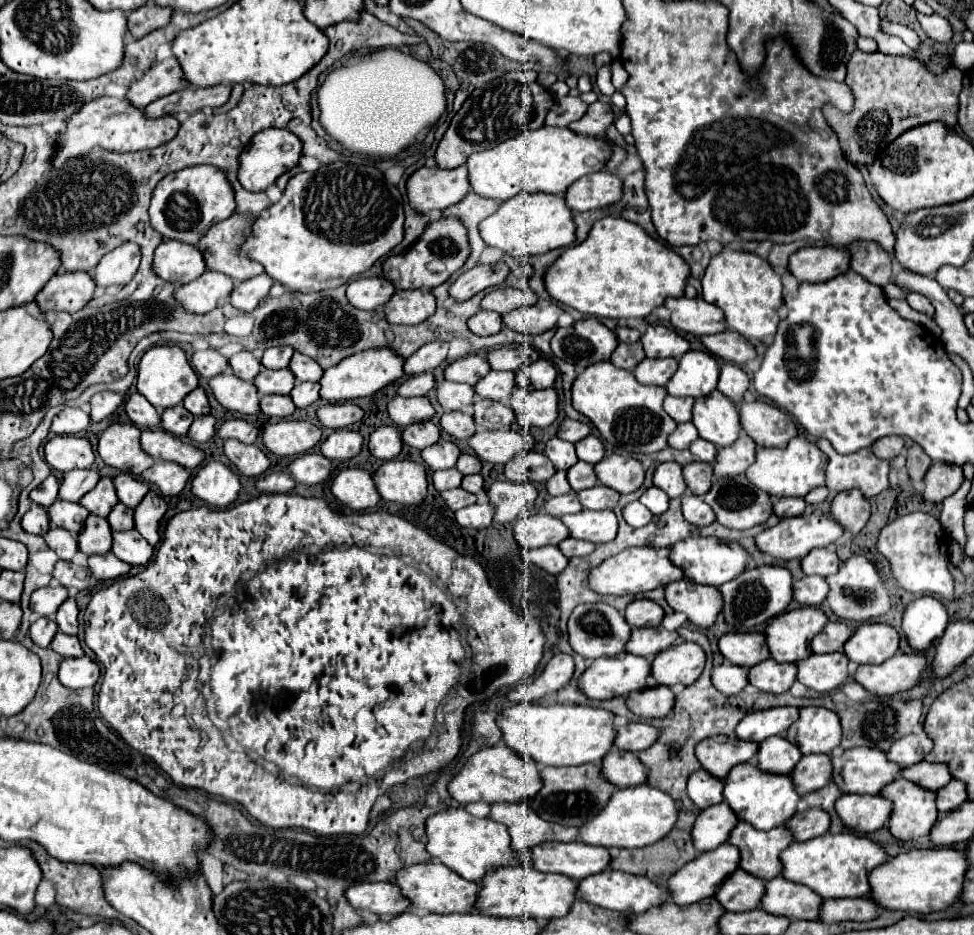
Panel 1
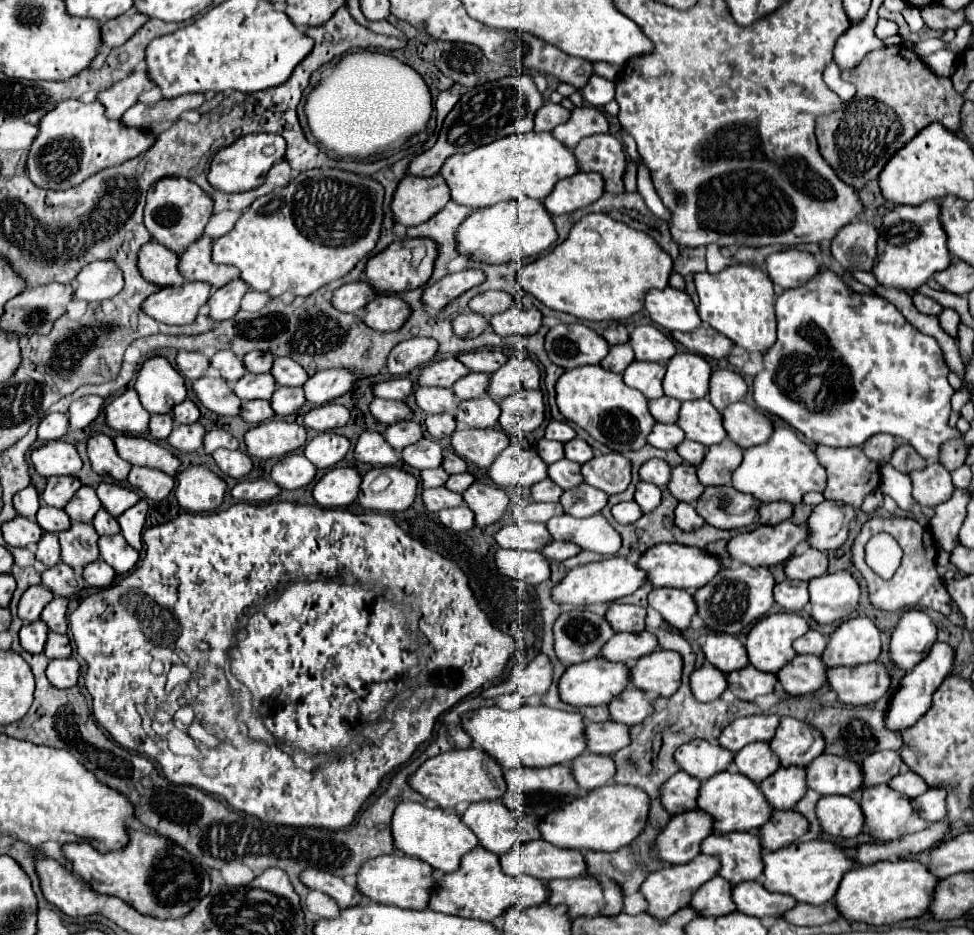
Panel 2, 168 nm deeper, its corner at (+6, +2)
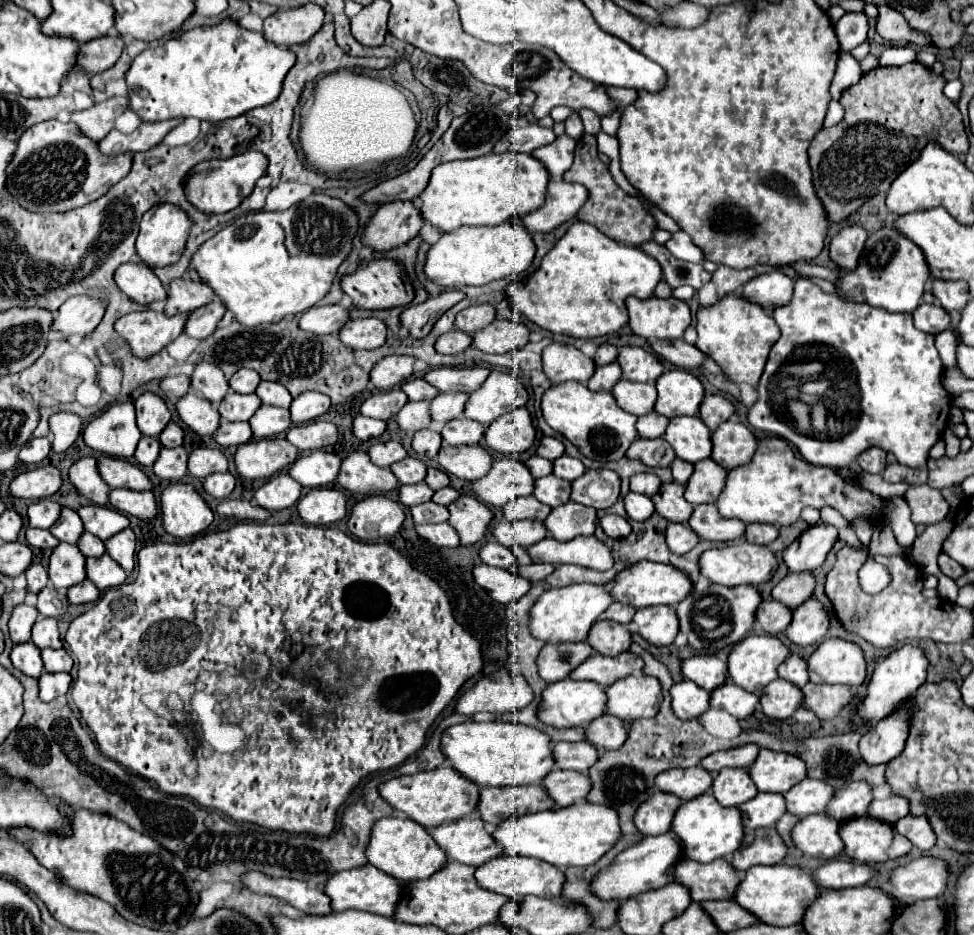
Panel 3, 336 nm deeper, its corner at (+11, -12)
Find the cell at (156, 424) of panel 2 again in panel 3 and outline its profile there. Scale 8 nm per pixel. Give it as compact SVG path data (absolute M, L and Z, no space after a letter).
M143 436L137 444L137 450L135 450L135 458L139 464L143 466L153 466L153 462L157 460L159 456L159 450L161 450L161 442L157 438L151 438L151 436Z

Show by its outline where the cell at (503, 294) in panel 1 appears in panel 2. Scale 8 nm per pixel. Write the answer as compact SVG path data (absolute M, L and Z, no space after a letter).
M488 290L484 294L478 294L470 300L468 308L476 314L482 314L488 318L488 314L498 314L498 312L504 312L506 308L510 308L514 304L514 298L508 294L508 292L502 292L502 290Z

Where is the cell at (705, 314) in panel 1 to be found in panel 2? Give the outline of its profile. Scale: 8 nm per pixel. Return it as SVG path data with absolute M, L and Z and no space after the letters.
M666 286L664 290L648 290L644 296L648 316L662 328L674 332L690 332L700 326L700 318L692 298L684 290Z

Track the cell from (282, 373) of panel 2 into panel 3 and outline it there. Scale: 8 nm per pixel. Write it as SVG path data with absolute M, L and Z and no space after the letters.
M261 382L257 386L257 396L261 396L263 404L271 404L271 406L281 406L281 408L289 408L293 402L293 396L289 396L289 390L281 384L281 382Z

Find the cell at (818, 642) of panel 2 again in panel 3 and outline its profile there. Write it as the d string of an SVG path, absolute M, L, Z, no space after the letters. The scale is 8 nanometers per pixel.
M797 654L789 656L789 658L777 668L777 672L779 672L779 678L789 680L789 682L793 682L793 684L797 684L797 686L805 686L805 684L809 682L807 662L805 662L801 656L797 656Z

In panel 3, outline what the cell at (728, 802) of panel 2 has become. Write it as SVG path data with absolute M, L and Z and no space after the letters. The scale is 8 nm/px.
M711 792L701 794L693 800L681 802L681 808L675 812L671 830L679 836L683 842L683 856L697 860L697 862L711 862L715 858L727 858L731 856L745 836L745 830L741 828L741 812L739 808L721 806Z

